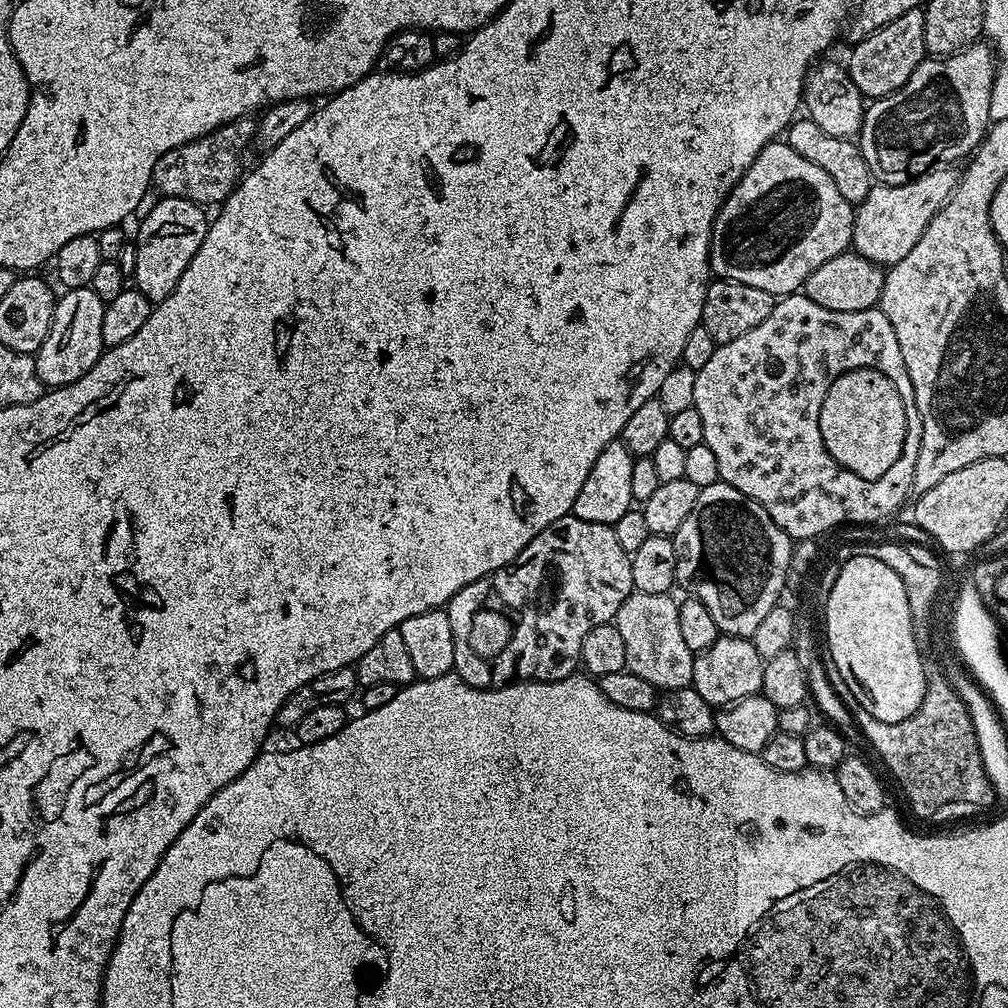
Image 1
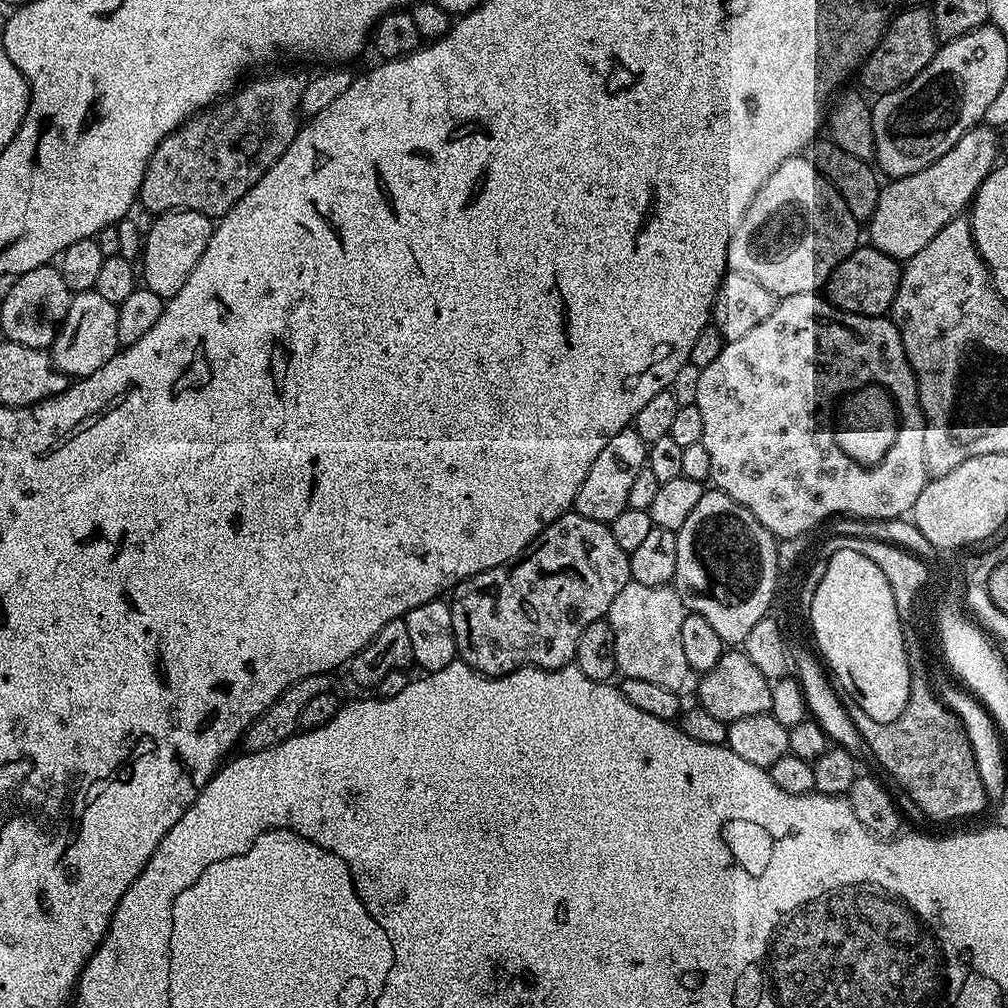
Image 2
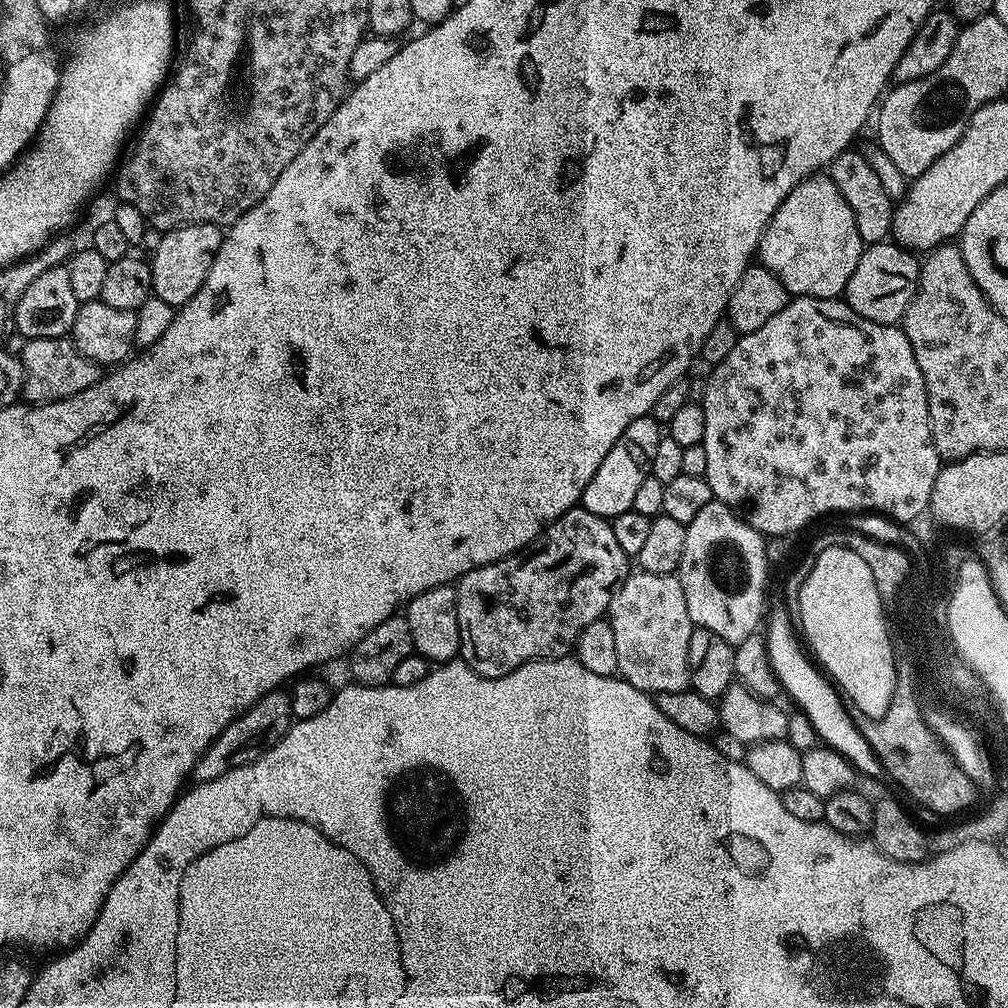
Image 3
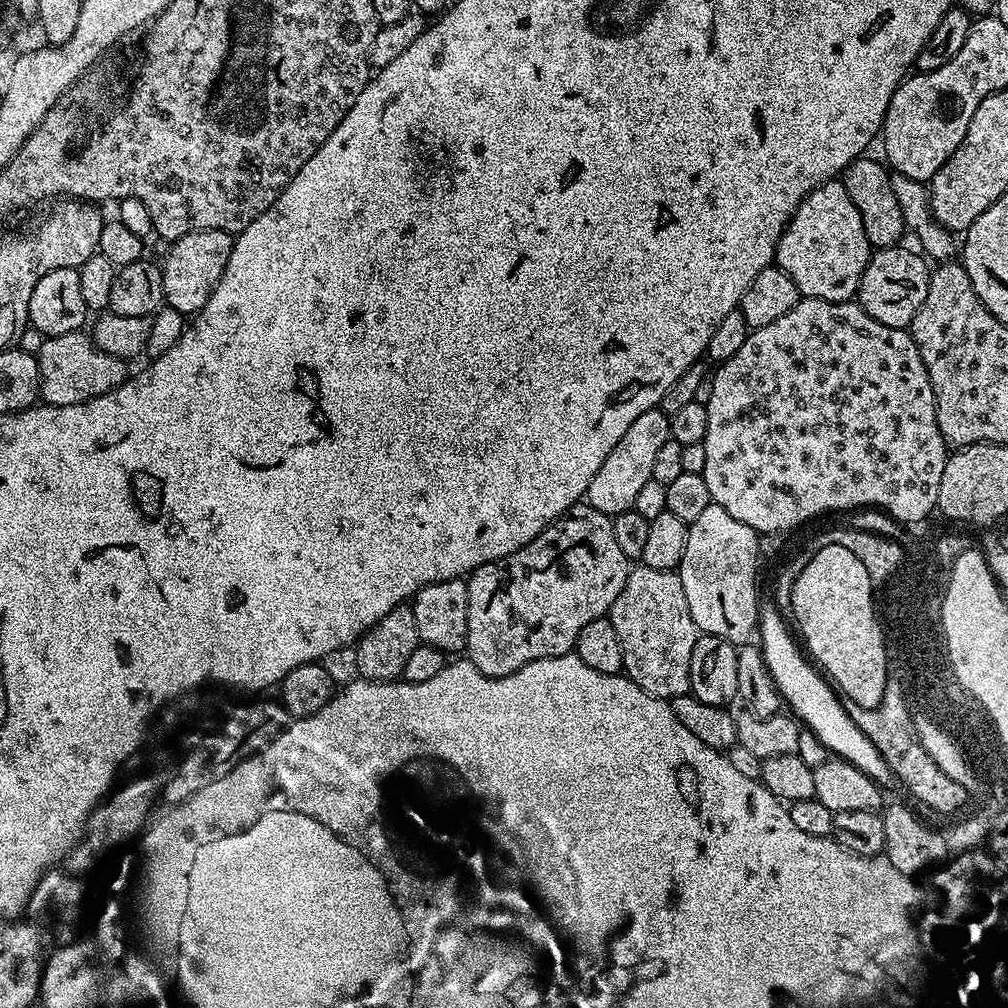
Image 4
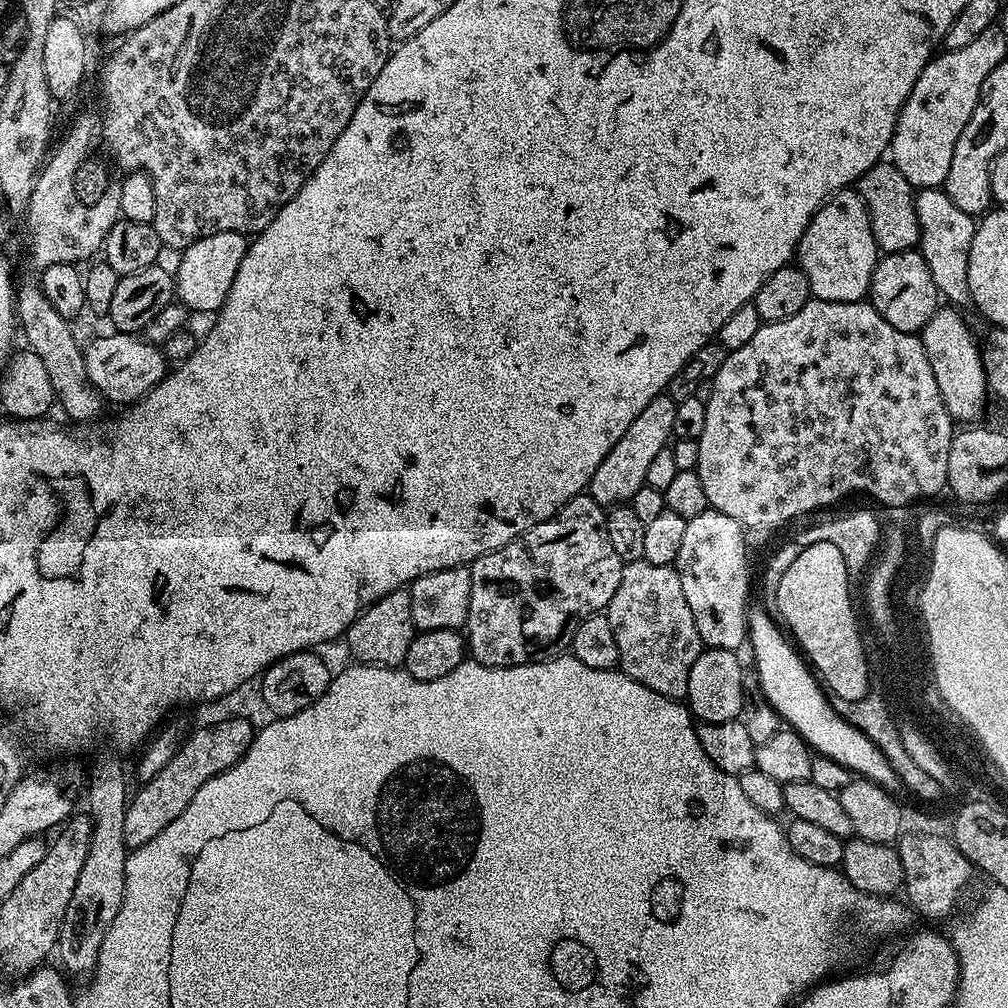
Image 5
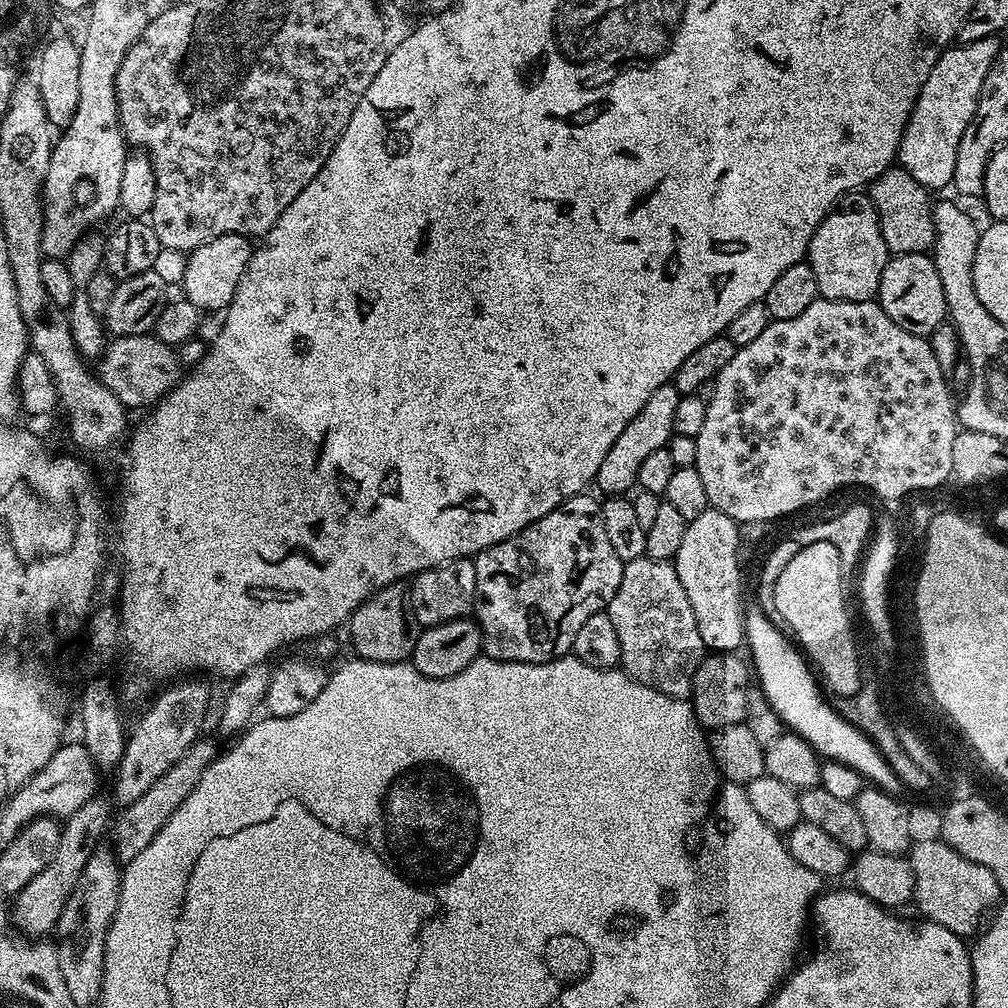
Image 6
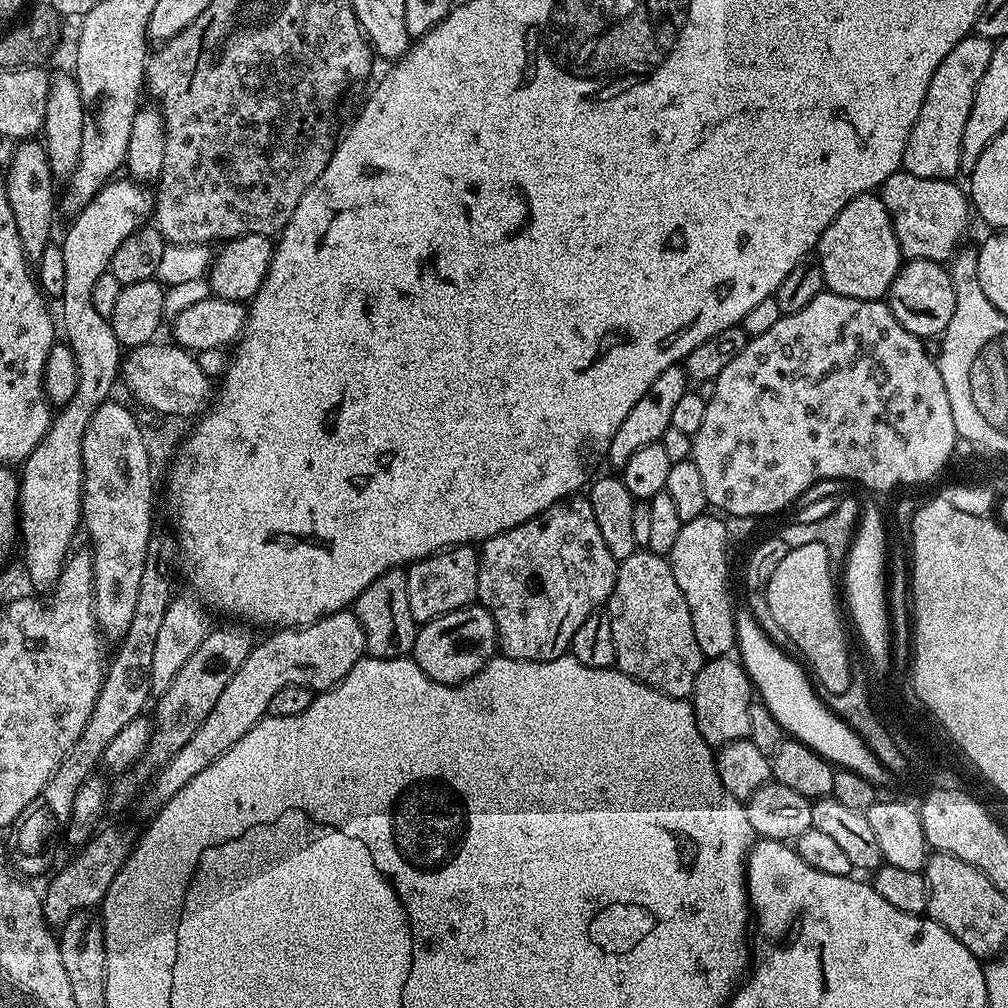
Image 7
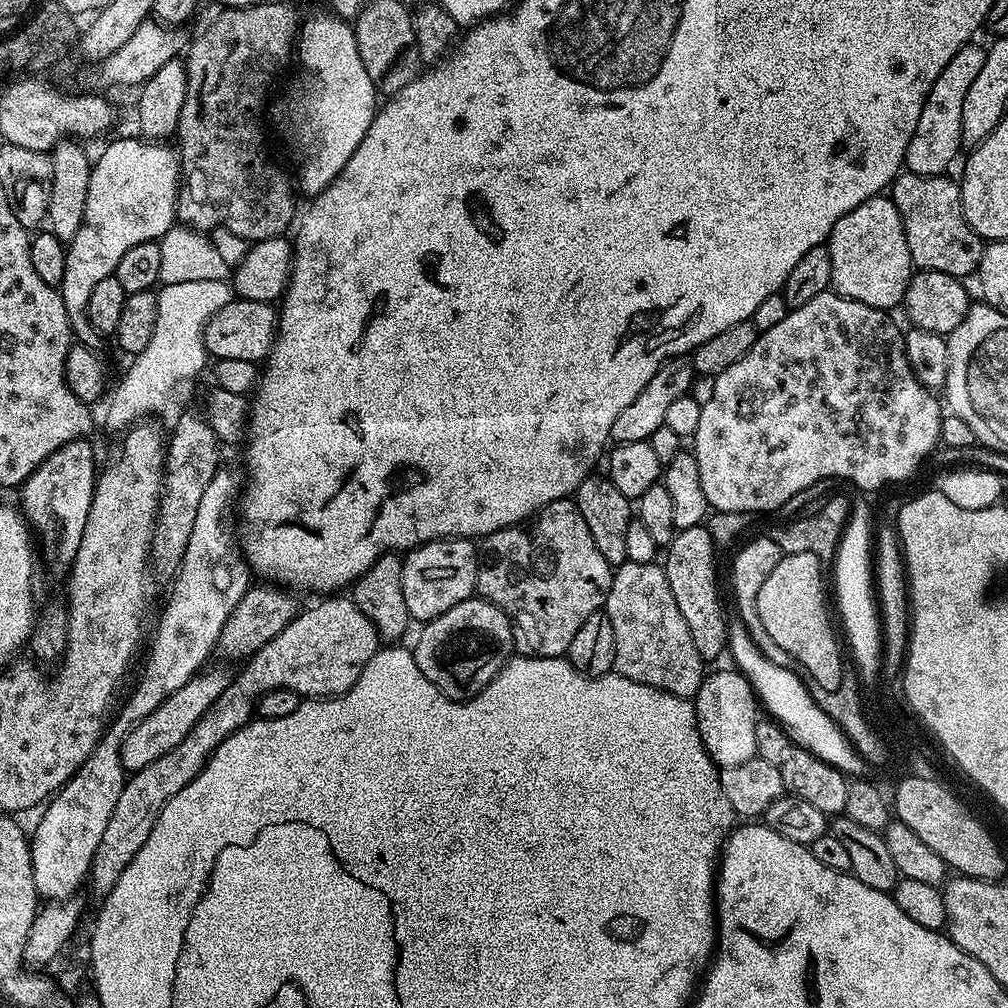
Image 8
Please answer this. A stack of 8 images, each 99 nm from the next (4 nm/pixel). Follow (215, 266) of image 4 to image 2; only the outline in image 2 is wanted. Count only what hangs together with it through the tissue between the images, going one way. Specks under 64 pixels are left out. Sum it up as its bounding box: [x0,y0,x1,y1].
[142,212,214,301]

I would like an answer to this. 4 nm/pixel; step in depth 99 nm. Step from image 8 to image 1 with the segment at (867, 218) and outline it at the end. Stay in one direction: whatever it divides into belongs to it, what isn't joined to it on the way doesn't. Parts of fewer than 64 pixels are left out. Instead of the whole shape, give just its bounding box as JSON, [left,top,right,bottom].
[708,142,853,298]

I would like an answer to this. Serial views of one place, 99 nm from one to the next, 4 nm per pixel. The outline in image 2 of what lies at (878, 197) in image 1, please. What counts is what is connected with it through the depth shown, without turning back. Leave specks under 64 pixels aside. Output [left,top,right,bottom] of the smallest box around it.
[866,126,1001,262]

